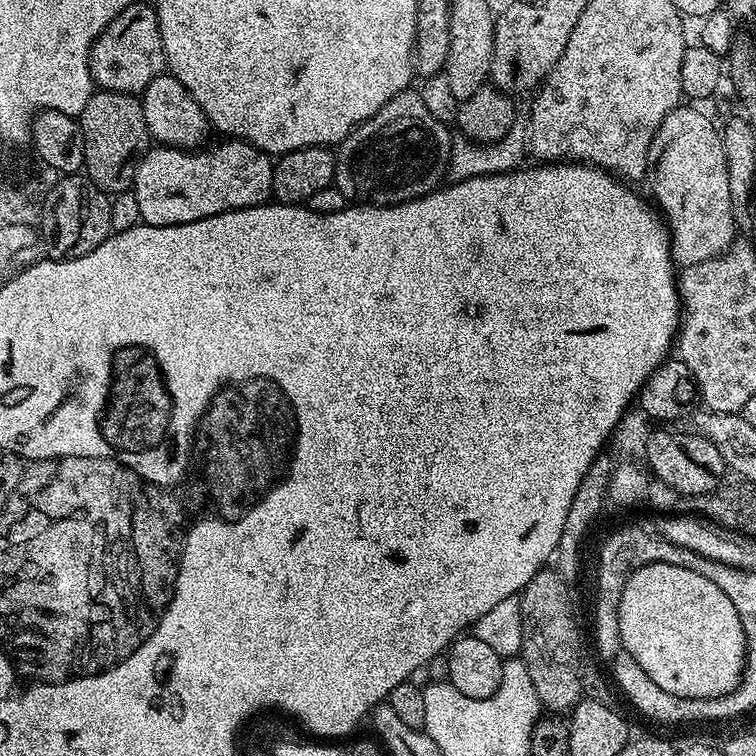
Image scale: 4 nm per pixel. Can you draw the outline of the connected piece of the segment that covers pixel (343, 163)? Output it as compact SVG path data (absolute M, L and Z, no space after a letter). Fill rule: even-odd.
M405 90L397 94L394 98L390 98L390 102L386 102L386 106L382 106L382 110L378 110L369 120L362 122L356 127L351 134L344 139L343 144L339 145L338 151L335 153L336 158L336 178L334 186L338 190L342 190L344 197L349 202L359 202L361 204L401 204L407 200L414 198L422 198L426 194L436 191L445 183L448 175L448 160L452 157L453 133L448 133L449 125L434 118L420 97L419 91Z

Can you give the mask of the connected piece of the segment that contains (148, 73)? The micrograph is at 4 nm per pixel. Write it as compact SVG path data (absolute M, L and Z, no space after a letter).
M140 2L126 6L126 10L110 21L106 30L102 30L99 38L92 43L88 65L92 71L92 83L97 89L105 92L143 93L146 85L166 68L155 7L151 3Z

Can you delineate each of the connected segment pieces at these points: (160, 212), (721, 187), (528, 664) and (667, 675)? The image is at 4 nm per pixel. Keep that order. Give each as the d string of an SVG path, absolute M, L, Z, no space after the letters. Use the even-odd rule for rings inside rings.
M224 138L221 141L221 144L213 146L212 152L167 146L149 147L144 157L140 159L131 186L131 191L135 192L138 198L138 214L143 223L150 226L174 226L186 222L198 222L202 218L210 218L223 212L267 204L273 199L273 157L263 152L261 148L255 148L253 144L247 144L245 140Z
M678 106L666 114L666 118L662 118L648 151L648 167L651 179L656 179L660 187L654 202L662 213L672 241L672 259L677 265L689 268L728 251L737 239L738 226L734 222L734 210L730 202L730 177L726 175L726 150L721 129L712 125L706 113L696 109L699 107L684 107Z
M541 570L538 575L532 579L528 585L524 588L524 591L519 593L521 602L521 616L522 616L522 667L528 672L528 677L530 682L534 682L534 690L538 694L541 705L549 713L552 714L568 714L571 713L572 709L580 703L582 697L584 696L584 667L586 661L584 661L584 640L580 637L580 624L576 621L576 608L572 605L572 592L568 589L568 584L563 575L559 571L553 570L553 572L548 572L549 570Z
M642 566L622 590L618 623L623 649L638 662L638 666L642 666L642 670L646 670L646 674L650 674L650 682L662 686L666 693L678 694L678 698L718 698L730 694L740 685L748 651L742 622L738 610L734 610L734 602L730 602L710 578L702 578L702 574L694 574L694 570L682 566Z

